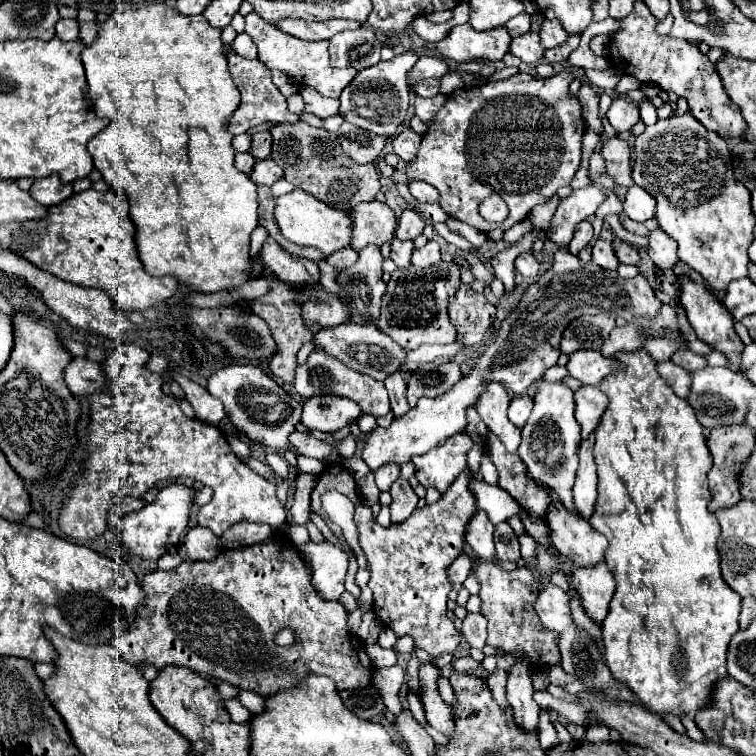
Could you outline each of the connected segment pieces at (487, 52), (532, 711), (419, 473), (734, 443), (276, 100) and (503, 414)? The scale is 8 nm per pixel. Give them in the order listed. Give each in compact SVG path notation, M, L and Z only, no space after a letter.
M463 23L453 27L447 39L431 43L431 47L439 49L445 59L453 59L457 63L473 59L501 61L503 55L509 51L511 41L513 39L505 27L479 33L469 23Z
M525 657L517 659L507 675L507 701L513 707L513 717L519 727L537 729L541 707L533 701L531 685L531 665Z
M467 433L449 437L449 441L413 457L413 465L417 467L415 477L423 487L437 487L445 493L457 475L467 467L467 451L471 447L473 441Z
M731 425L731 427L719 427L719 429L713 429L711 435L709 435L709 441L707 441L707 447L711 451L711 457L713 457L713 467L711 471L707 473L707 479L709 479L709 491L713 495L713 501L709 503L709 511L715 513L717 509L723 509L723 507L731 507L735 505L737 501L741 501L741 495L739 495L739 485L735 485L735 473L737 469L741 467L741 463L749 457L751 449L753 449L753 443L755 443L755 431L747 425Z
M229 49L227 53L229 57L229 71L231 71L231 77L235 81L235 85L239 87L241 91L241 105L239 109L233 113L231 121L229 121L229 131L233 135L239 135L239 133L245 133L247 129L255 127L255 125L261 125L261 123L267 123L267 121L273 121L273 123L297 123L301 121L301 115L299 113L291 113L287 109L287 99L285 95L273 85L271 81L271 71L265 67L265 63L261 63L259 59L245 59L241 55L237 55L233 49Z
M485 381L485 393L477 399L477 413L487 423L487 427L503 441L503 445L517 453L517 447L521 443L521 431L507 419L507 407L511 397L507 395L505 387L497 381Z

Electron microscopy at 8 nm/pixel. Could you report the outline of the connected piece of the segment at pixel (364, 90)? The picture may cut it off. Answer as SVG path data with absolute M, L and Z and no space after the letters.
M405 51L401 55L395 55L391 61L379 61L377 65L359 71L357 77L347 85L347 89L343 89L339 97L341 101L339 115L345 121L357 127L363 127L367 131L387 135L387 137L397 135L403 129L403 119L407 115L409 101L411 101L407 73L413 69L417 59L419 59L419 53Z

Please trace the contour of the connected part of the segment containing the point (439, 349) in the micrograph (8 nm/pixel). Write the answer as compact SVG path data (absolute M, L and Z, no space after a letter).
M453 341L453 343L449 343L449 345L423 345L423 347L419 347L419 349L407 353L407 361L405 361L405 365L403 365L403 371L405 371L405 373L411 373L411 371L415 371L417 367L421 367L421 365L425 365L425 363L431 363L431 361L437 359L437 357L453 359L455 355L463 353L463 349L465 349L465 345L461 345L459 341Z

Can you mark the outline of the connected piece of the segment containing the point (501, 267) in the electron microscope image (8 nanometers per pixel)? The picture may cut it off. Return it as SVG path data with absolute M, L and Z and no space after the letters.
M501 253L493 259L493 271L495 271L495 277L503 281L505 285L505 295L513 293L515 291L515 269L513 269L513 261L515 259L505 259Z

